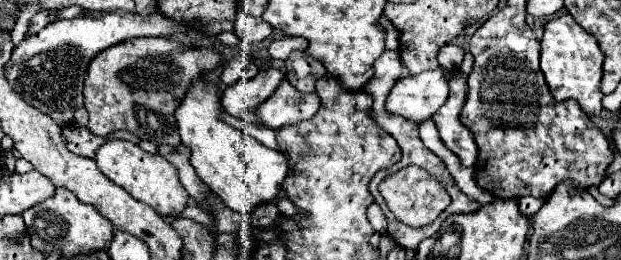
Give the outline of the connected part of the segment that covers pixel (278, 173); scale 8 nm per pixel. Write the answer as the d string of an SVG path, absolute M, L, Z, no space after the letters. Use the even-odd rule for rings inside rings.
M204 76L192 82L190 92L180 102L174 118L178 122L178 132L182 144L190 148L190 164L196 168L196 174L216 192L230 210L246 215L265 203L276 201L280 212L288 218L298 214L294 204L288 200L279 200L279 188L286 178L288 162L286 156L278 150L266 148L252 136L240 132L238 128L222 120L222 106L218 96L218 84L212 84Z

